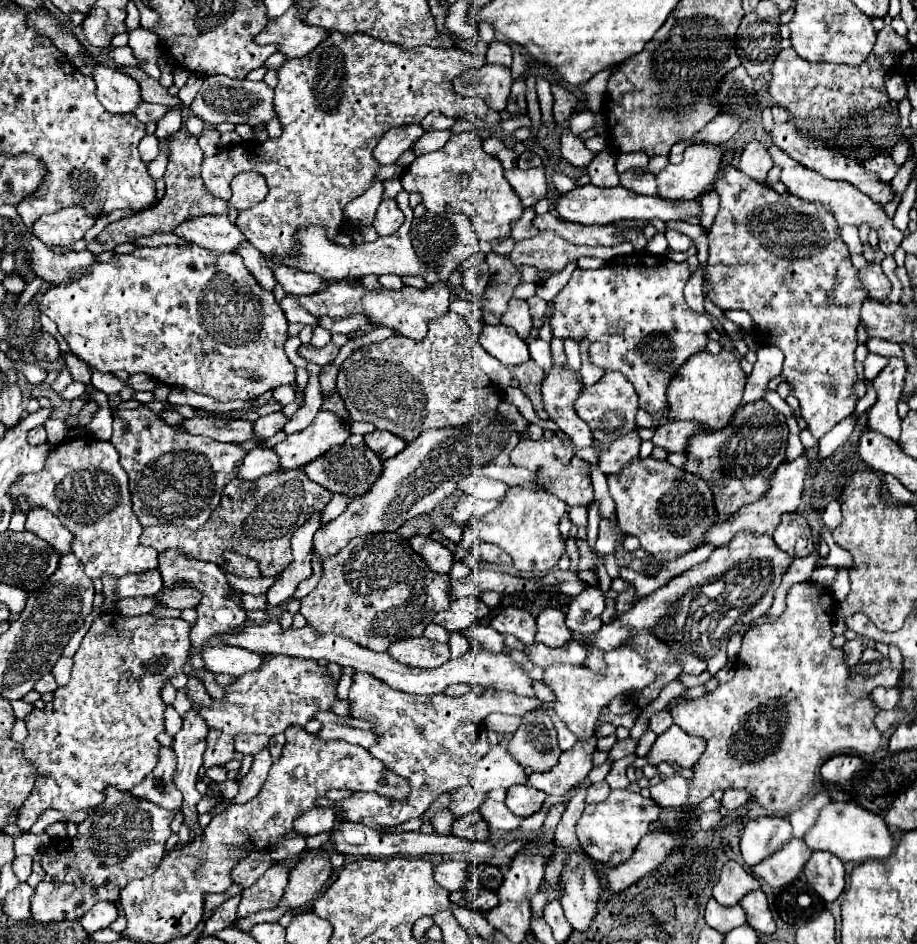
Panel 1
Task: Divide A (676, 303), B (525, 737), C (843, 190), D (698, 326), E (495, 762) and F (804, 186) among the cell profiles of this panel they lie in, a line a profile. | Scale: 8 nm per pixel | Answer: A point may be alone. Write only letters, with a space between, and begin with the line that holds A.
A D
B
C F
E

